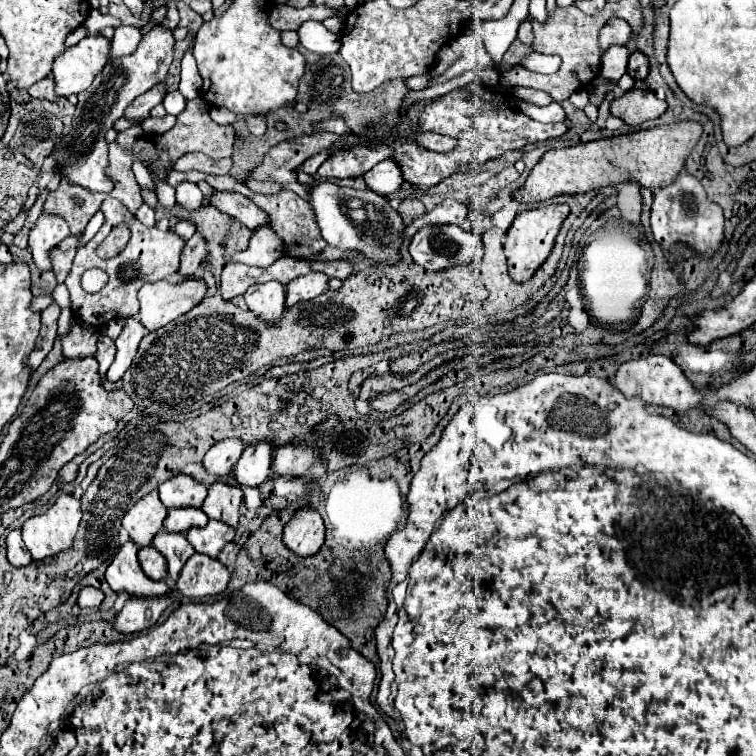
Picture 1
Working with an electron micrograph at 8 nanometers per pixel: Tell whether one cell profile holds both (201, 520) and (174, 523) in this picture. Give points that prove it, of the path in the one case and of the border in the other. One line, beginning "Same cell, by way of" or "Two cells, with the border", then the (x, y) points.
Same cell, by way of (189, 514)

